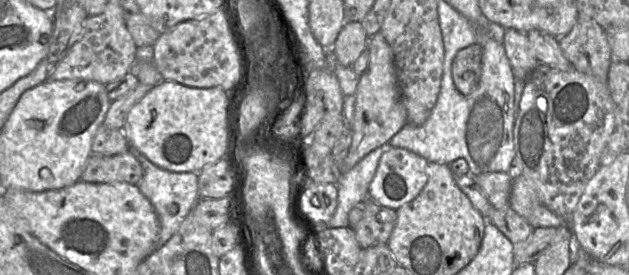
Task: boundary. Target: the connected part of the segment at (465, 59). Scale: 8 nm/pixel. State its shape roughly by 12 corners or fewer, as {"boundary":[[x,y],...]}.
{"boundary":[[482,47],[460,50],[452,62],[452,79],[462,95],[479,84]]}

